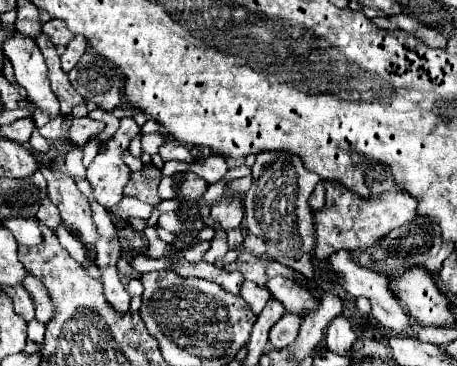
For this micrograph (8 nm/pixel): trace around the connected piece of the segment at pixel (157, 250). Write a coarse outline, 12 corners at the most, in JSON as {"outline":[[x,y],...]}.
{"outline":[[154,225],[144,227],[148,257],[174,257],[174,247],[158,237]]}

